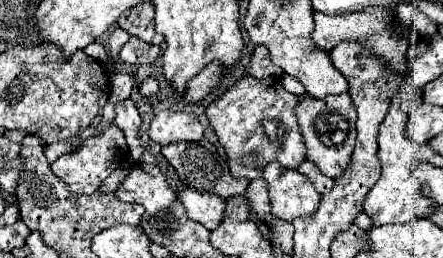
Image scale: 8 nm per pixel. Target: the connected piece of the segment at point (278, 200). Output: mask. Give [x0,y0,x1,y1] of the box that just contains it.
[263,162,321,222]

